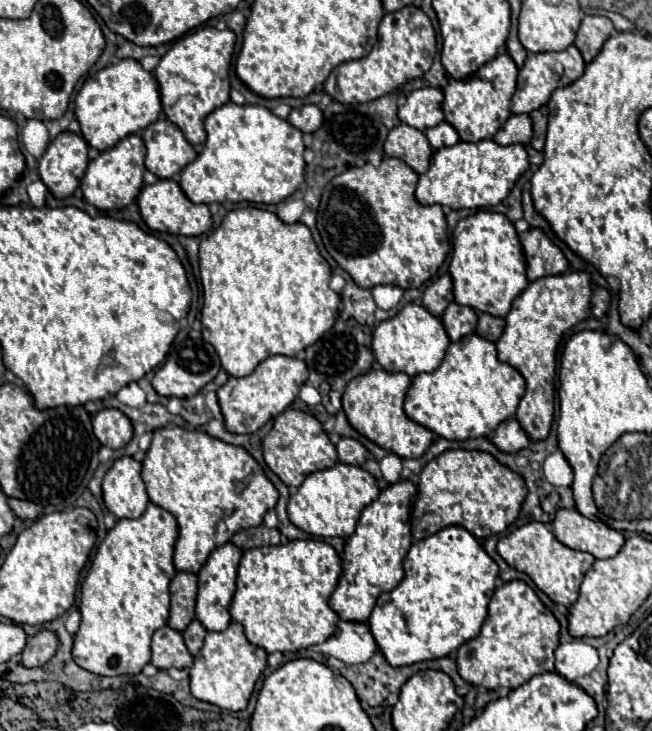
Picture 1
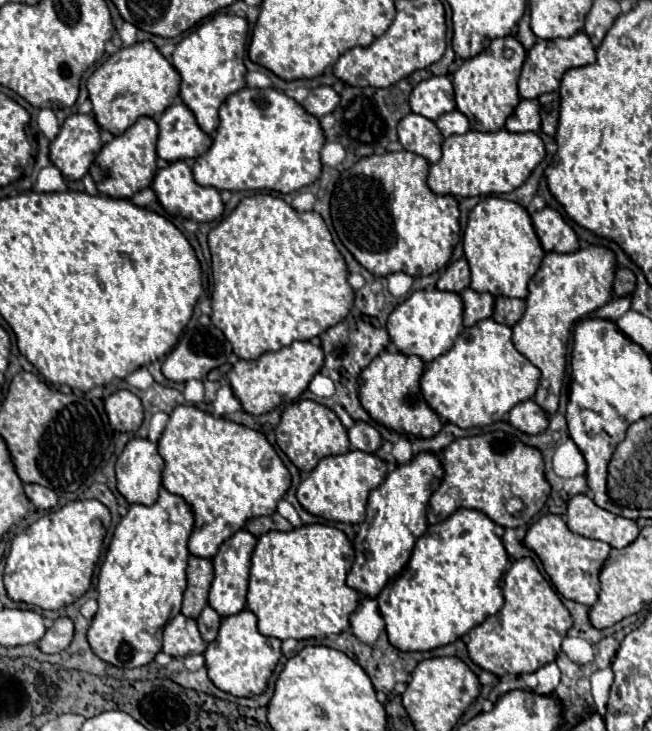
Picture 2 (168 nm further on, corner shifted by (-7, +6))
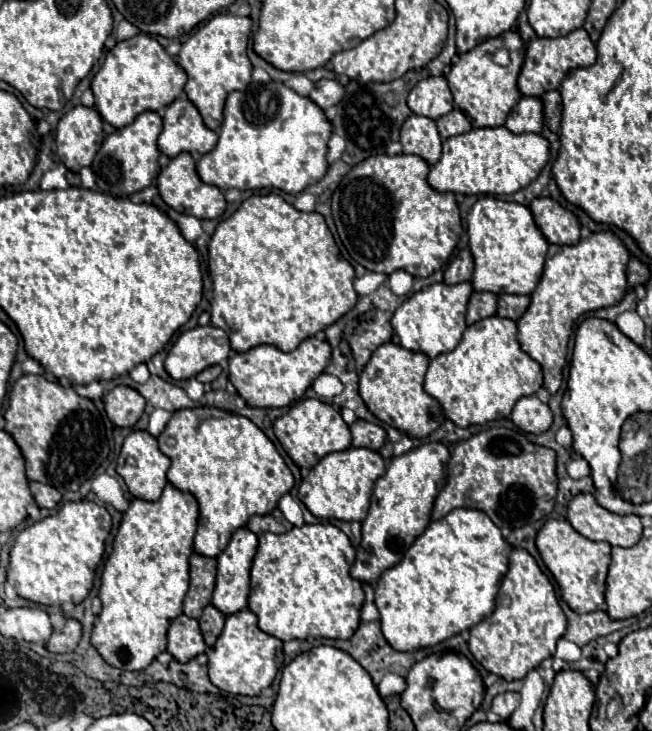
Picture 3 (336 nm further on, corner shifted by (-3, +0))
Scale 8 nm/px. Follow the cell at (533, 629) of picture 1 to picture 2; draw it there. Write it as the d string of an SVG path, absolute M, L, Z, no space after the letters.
M530 558L512 562L504 578L504 606L498 614L488 616L480 626L468 632L468 654L470 660L482 670L494 676L520 676L532 674L540 666L554 662L560 652L562 636L572 626L572 618L566 606L560 602L556 590L550 582L538 572L536 564Z

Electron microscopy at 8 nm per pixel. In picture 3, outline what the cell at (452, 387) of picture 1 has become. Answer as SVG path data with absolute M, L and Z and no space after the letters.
M488 316L464 330L462 342L446 354L430 360L424 390L444 408L446 418L456 426L486 424L490 420L508 418L514 404L542 386L542 368L518 344L518 328L510 318Z

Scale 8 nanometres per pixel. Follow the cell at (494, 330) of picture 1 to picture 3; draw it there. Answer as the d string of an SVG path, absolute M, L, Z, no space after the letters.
M502 294L498 298L498 316L518 320L526 312L528 302L530 302L530 296L524 296L524 294Z

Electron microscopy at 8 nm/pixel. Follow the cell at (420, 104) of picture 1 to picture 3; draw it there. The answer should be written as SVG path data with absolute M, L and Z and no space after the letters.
M430 76L420 80L412 92L408 94L408 106L414 114L438 120L440 116L448 114L452 104L452 94L446 84L444 76Z

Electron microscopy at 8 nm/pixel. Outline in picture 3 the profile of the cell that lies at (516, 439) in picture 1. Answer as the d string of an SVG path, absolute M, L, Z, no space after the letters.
M524 396L512 410L512 422L530 434L542 434L552 424L552 412L548 404L540 402L538 396Z

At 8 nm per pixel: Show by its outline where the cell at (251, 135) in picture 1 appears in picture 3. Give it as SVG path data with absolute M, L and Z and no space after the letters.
M272 80L270 84L250 84L242 92L232 92L226 98L224 122L218 134L218 144L212 152L204 154L198 164L198 176L220 190L256 190L256 188L278 188L288 194L298 194L306 186L316 184L328 170L328 140L332 136L332 124L326 118L324 110L316 106L310 98L300 96L282 82Z

